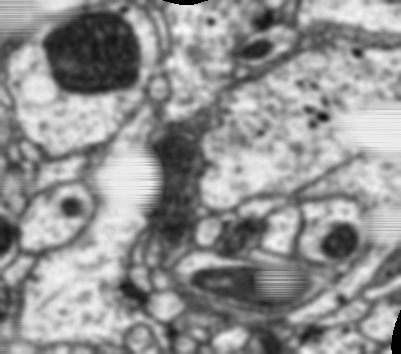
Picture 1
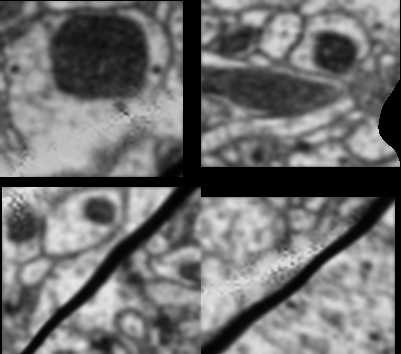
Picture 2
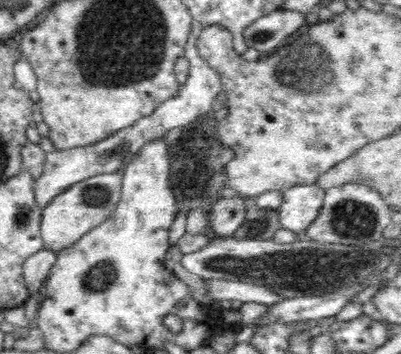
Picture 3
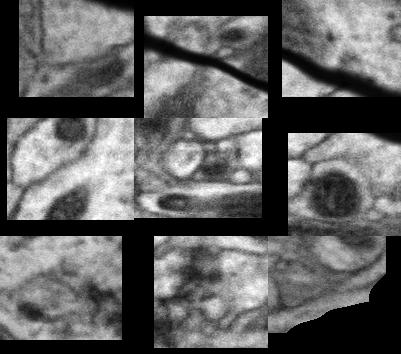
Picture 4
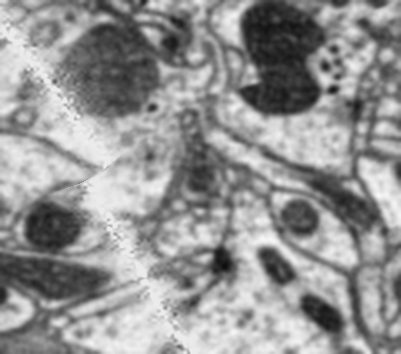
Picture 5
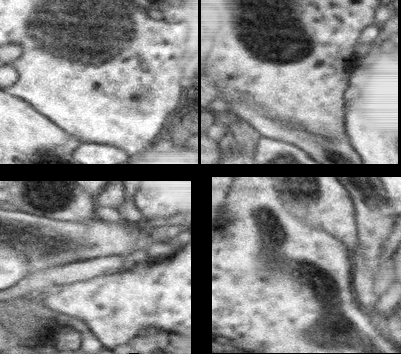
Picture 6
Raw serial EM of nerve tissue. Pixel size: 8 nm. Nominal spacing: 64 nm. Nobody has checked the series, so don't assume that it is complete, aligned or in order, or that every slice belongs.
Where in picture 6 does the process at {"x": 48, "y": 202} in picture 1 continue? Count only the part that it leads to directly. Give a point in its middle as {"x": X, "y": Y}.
{"x": 312, "y": 195}

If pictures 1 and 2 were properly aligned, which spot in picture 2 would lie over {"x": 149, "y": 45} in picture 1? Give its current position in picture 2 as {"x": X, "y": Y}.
{"x": 155, "y": 56}

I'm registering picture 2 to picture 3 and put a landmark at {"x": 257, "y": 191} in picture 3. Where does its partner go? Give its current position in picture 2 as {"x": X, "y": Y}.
{"x": 237, "y": 10}

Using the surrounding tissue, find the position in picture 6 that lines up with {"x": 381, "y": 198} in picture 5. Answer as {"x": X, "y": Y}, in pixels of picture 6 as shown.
{"x": 369, "y": 155}

